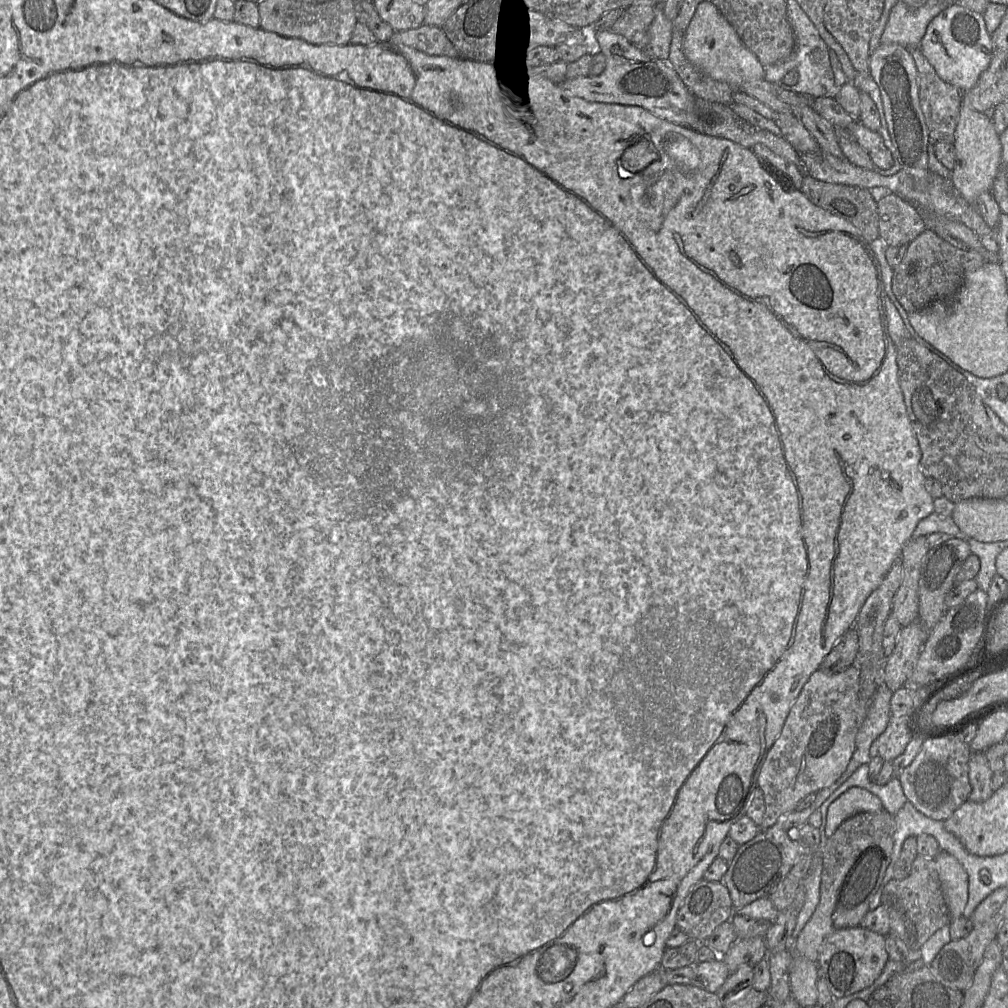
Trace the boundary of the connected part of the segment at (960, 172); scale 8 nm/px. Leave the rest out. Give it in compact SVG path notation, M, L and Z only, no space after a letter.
M962 101L953 145L956 164L951 171L951 184L964 200L976 205L976 200L982 193L992 192L1002 160L1000 135L995 130L990 113L976 111Z

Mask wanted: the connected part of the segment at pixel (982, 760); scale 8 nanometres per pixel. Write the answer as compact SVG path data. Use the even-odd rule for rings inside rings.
M972 752L969 759L969 783L971 792L968 800L981 803L988 800L992 794L991 778L993 772L988 765L984 752Z

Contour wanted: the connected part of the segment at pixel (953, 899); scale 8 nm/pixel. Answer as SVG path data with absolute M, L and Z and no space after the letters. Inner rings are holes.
M940 851L934 859L951 920L955 920L963 916L968 900L968 874L959 861L947 852Z

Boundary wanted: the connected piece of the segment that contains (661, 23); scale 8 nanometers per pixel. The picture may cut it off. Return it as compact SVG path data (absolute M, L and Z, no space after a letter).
M656 4L654 18L648 29L650 40L645 50L652 56L667 62L672 29L672 21L665 16L662 4Z

